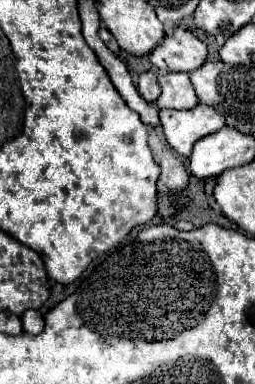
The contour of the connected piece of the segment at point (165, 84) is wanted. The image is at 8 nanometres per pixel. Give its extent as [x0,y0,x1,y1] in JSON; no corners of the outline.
[155,73,199,109]

